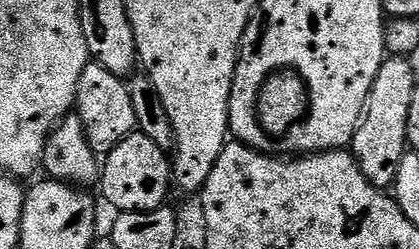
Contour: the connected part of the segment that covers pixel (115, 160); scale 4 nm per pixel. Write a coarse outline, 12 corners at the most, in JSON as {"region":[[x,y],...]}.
{"region":[[134,133],[104,156],[111,206],[150,211],[171,191],[171,159]]}

